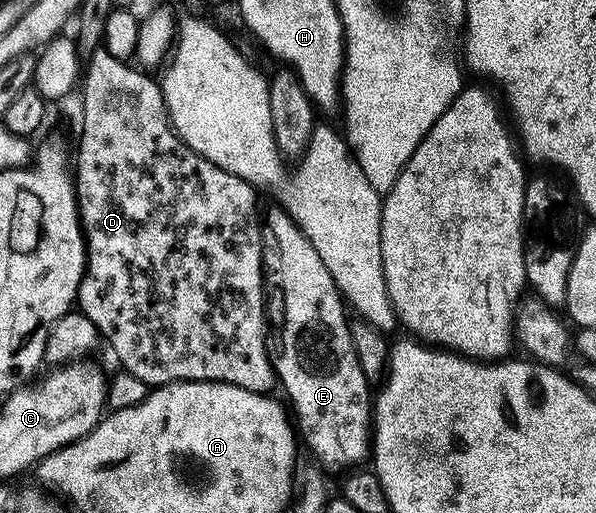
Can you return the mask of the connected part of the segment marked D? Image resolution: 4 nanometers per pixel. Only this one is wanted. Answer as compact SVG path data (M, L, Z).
M104 45L97 47L88 60L87 66L83 71L83 87L85 83L85 96L79 99L79 117L81 113L81 144L77 147L77 155L75 151L75 190L77 193L77 211L81 215L81 230L85 232L85 275L81 278L81 284L77 290L75 300L76 306L79 308L82 315L88 317L91 322L97 327L98 336L102 340L109 342L109 347L113 350L113 355L122 363L124 374L134 375L139 377L139 381L143 381L150 388L162 387L165 383L175 383L178 381L200 381L203 383L230 383L236 387L242 387L248 391L259 391L262 393L272 392L272 387L275 387L275 372L271 362L271 351L265 348L265 275L267 279L267 271L261 268L261 243L263 247L263 227L259 222L259 211L257 215L257 195L253 192L254 184L247 179L240 179L235 173L227 173L219 165L215 165L211 161L207 161L199 153L195 153L179 138L176 131L173 129L173 122L169 120L169 111L165 108L165 98L161 93L161 84L156 78L144 79L137 71L132 71L129 68L130 64L123 59L117 59Z

